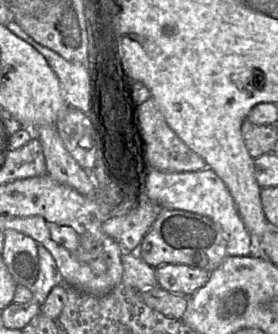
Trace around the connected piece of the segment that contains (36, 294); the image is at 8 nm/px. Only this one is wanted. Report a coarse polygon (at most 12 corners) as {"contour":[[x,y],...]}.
{"contour":[[37,244],[39,274],[30,287],[42,306],[50,291],[63,285],[51,253]]}

